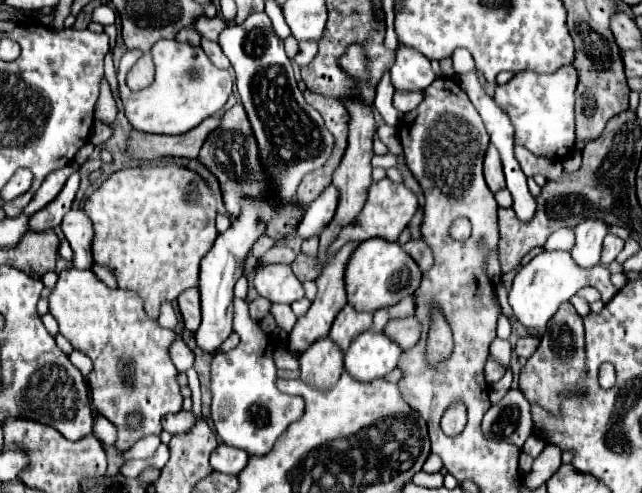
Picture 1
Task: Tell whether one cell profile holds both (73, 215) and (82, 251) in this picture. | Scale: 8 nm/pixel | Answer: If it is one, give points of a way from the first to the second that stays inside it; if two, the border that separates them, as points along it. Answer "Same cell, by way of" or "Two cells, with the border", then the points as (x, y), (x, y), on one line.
Same cell, by way of (77, 234)

